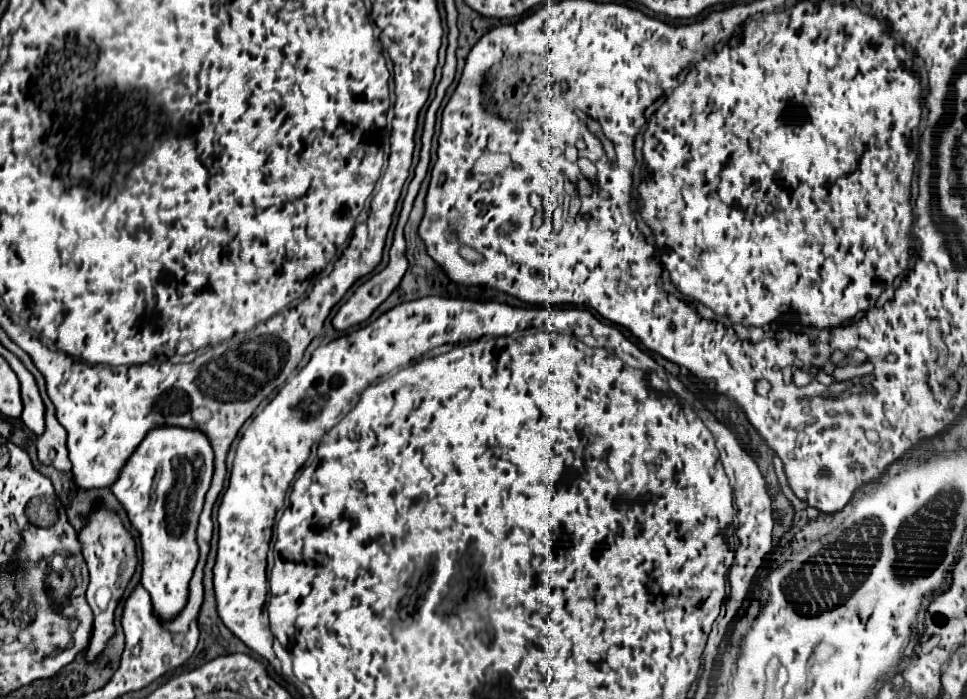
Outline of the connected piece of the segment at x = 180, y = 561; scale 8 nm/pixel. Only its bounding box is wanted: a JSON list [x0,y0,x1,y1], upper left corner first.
[112,428,212,620]

